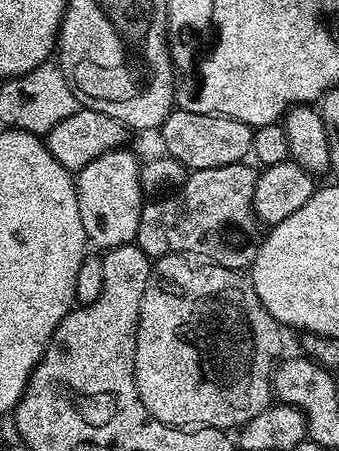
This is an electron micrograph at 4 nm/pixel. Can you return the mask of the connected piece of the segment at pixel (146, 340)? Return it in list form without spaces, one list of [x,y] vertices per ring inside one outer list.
[[[186,254],[167,255],[156,258],[151,265],[151,276],[145,285],[145,293],[141,297],[141,309],[139,310],[139,324],[137,325],[137,337],[135,338],[135,384],[137,393],[145,405],[145,409],[157,421],[161,421],[167,427],[182,427],[194,429],[197,427],[219,427],[222,431],[230,432],[232,429],[244,427],[257,413],[261,413],[273,403],[273,376],[275,368],[280,362],[283,351],[284,328],[261,305],[251,280],[246,274],[234,271],[228,267],[222,267],[220,263],[203,261],[200,267],[194,267],[192,260]]]

